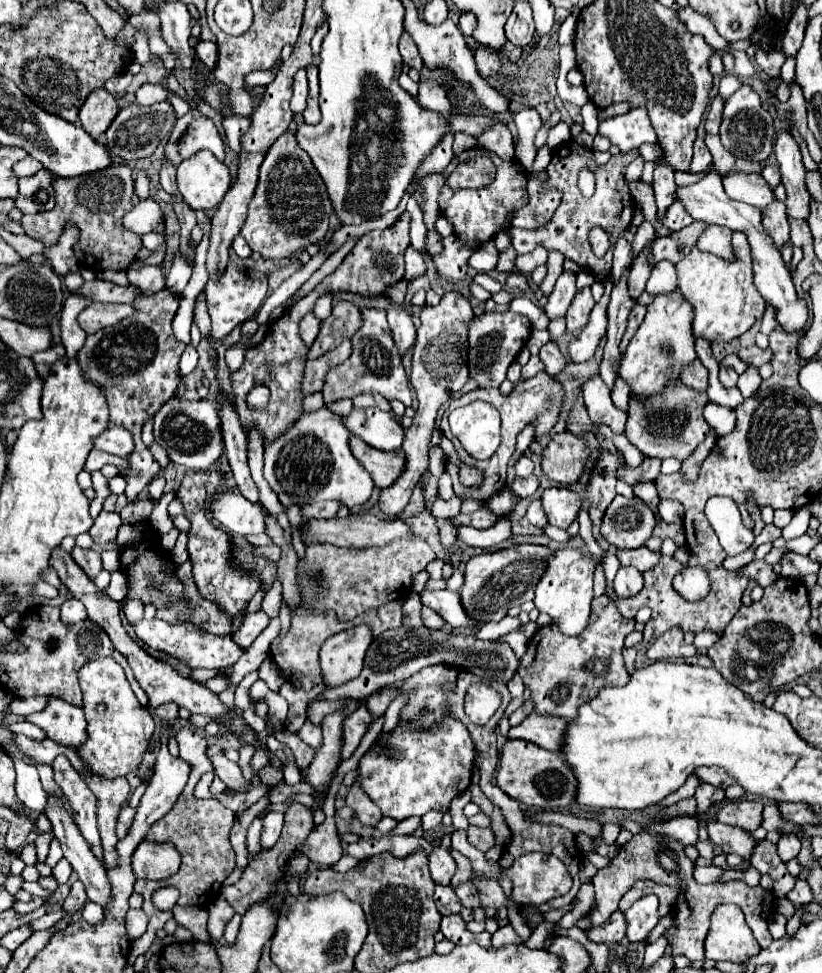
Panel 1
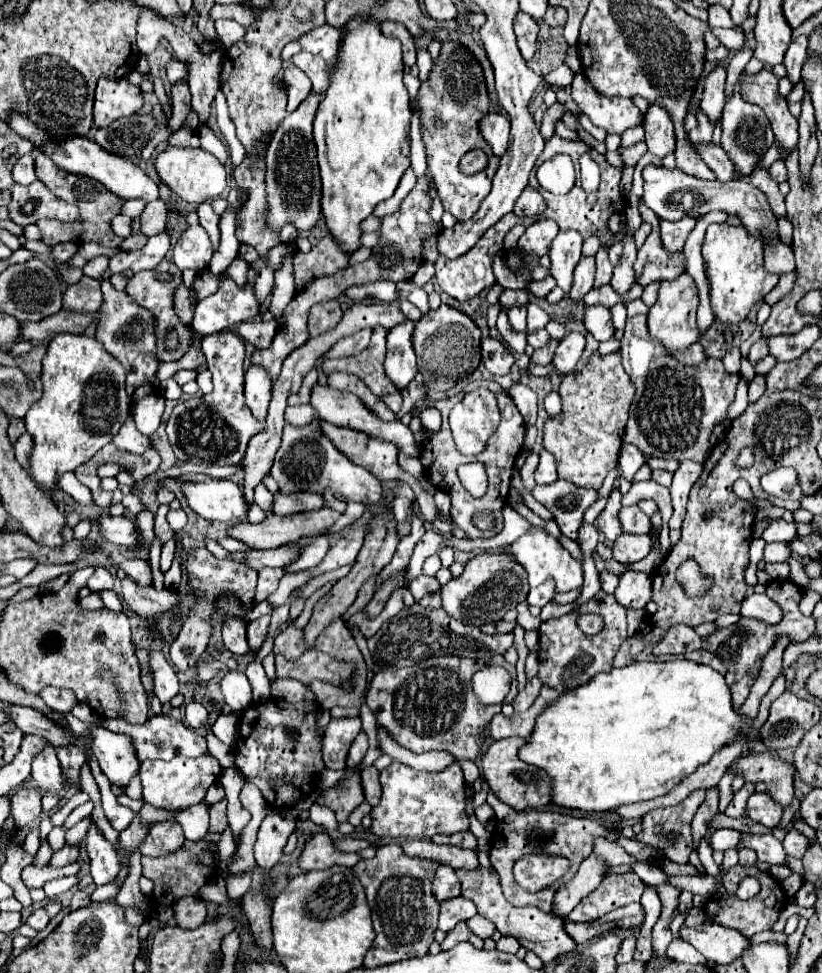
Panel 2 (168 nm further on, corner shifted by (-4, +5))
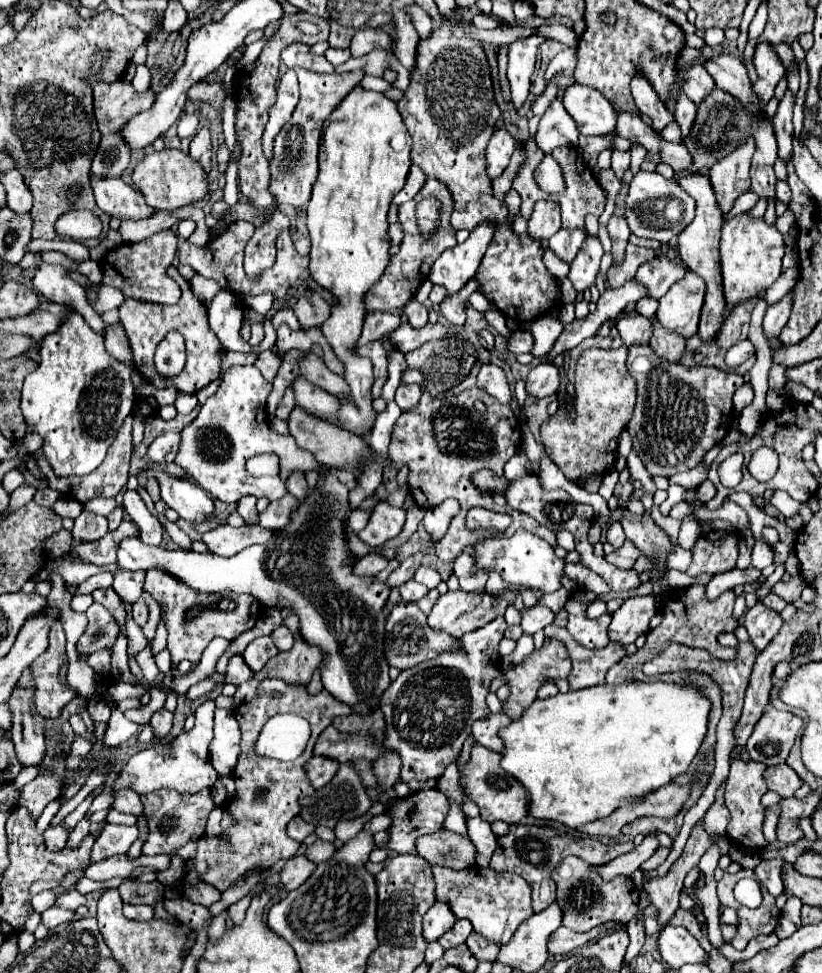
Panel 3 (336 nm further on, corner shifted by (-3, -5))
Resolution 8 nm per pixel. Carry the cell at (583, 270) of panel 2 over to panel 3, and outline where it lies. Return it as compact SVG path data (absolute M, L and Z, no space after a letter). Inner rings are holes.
M597 237L585 239L585 247L581 247L581 251L577 253L577 259L573 261L571 271L567 275L579 293L589 289L595 283L601 257L603 257L601 241Z

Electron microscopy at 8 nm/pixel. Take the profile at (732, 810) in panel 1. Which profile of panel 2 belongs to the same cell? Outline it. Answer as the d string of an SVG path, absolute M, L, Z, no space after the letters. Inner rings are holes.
M754 793L750 799L748 799L748 809L746 809L748 817L756 823L762 823L764 827L772 829L780 823L782 819L782 805L776 803L768 793Z

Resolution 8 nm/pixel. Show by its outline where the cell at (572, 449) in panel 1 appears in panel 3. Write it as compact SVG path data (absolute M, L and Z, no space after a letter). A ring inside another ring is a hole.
M625 345L619 349L583 351L575 369L575 397L567 395L559 411L541 425L541 445L545 453L571 483L593 475L605 475L615 465L619 435L627 427L635 407L635 383L627 373L625 359ZM571 407L575 407L575 419L569 419Z

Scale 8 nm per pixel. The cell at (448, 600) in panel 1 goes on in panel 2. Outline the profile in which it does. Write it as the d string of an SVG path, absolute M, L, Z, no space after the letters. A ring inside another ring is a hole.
M420 575L416 579L412 579L408 583L408 589L410 593L414 595L416 601L420 601L426 593L434 593L434 591L440 591L440 583L436 581L436 577L428 577L428 575Z

